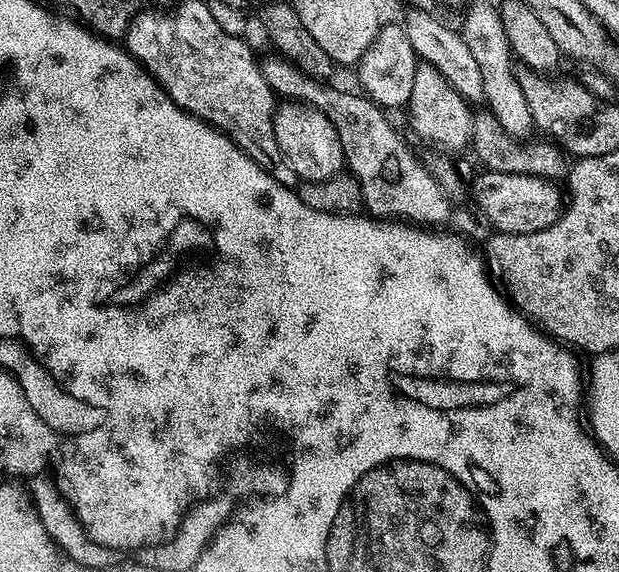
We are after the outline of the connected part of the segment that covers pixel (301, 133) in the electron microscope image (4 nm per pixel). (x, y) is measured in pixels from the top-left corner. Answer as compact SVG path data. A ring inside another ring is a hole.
M295 100L282 102L275 110L274 136L287 167L302 182L321 183L340 174L345 167L344 149L337 129L323 113Z

